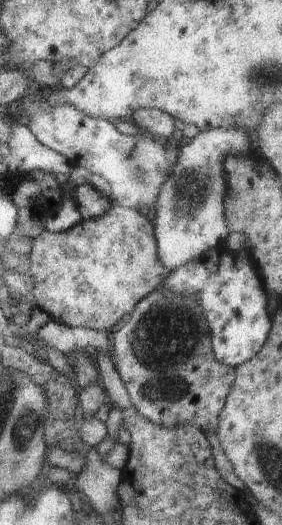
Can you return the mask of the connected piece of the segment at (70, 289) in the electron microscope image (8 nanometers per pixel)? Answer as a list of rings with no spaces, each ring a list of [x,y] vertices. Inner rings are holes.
[[[114,203],[104,215],[82,219],[68,231],[50,235],[50,231],[44,230],[36,235],[32,239],[30,261],[42,267],[42,271],[36,275],[29,296],[33,307],[46,312],[56,323],[111,332],[132,313],[138,301],[161,288],[169,275],[157,255],[154,225],[146,216]],[[58,269],[64,275],[56,275]]]

